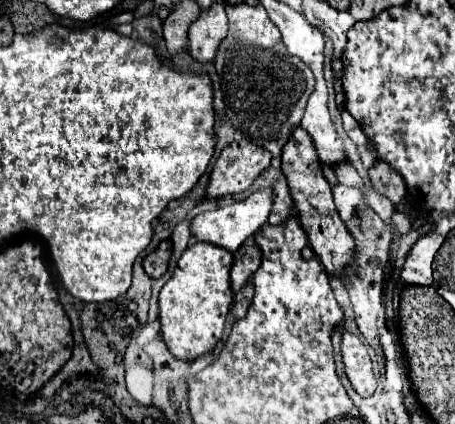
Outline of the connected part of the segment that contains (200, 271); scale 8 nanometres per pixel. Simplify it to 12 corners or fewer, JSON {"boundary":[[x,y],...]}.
{"boundary":[[192,243],[158,295],[160,335],[184,361],[214,351],[232,255]]}

